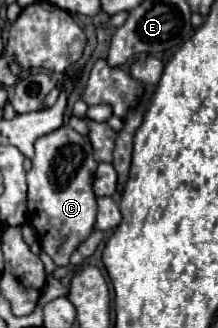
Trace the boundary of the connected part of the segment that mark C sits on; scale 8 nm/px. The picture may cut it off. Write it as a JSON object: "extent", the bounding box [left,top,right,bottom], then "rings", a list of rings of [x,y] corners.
{"extent":[28,126,96,266],"rings":[[[62,126],[36,140],[36,156],[28,172],[28,222],[36,228],[42,250],[56,266],[68,266],[72,252],[92,232],[96,222],[92,174],[96,168],[90,140],[70,126]]]}

